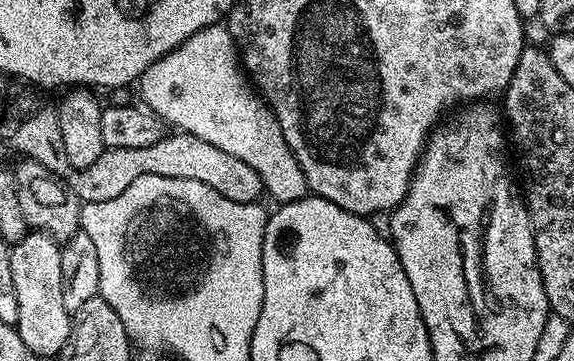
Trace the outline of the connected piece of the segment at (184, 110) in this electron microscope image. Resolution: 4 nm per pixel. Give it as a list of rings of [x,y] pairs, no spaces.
[[[228,25],[208,26],[195,32],[195,36],[187,36],[187,40],[180,42],[171,52],[156,58],[150,66],[140,71],[140,82],[140,101],[144,109],[150,110],[170,127],[191,136],[199,136],[199,140],[207,140],[207,144],[215,144],[215,148],[244,160],[253,171],[259,172],[264,193],[270,194],[274,203],[294,202],[310,193],[307,176],[303,176],[303,168],[299,168],[299,160],[295,160],[279,120],[273,115],[269,103],[257,93],[241,65],[237,45]]]

